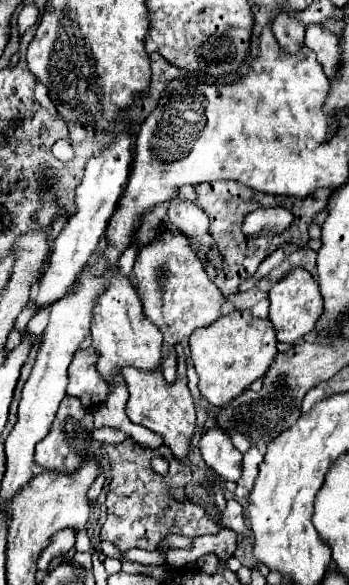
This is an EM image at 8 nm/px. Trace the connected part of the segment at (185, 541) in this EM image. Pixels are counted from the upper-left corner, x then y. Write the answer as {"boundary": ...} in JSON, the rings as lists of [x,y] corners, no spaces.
{"boundary":[[[176,534],[167,535],[158,545],[158,549],[164,547],[180,547],[189,548],[192,544],[193,539],[185,536],[180,536]]]}

